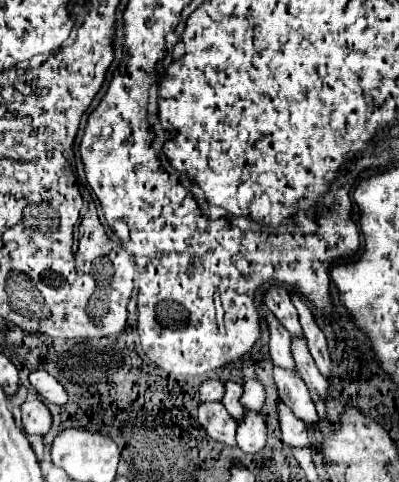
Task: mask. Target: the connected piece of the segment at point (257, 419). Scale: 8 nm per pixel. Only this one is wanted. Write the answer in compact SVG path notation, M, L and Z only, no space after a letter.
M249 413L249 417L245 417L245 421L239 423L237 447L247 455L255 455L265 447L265 441L267 441L265 419L261 417L261 413Z

